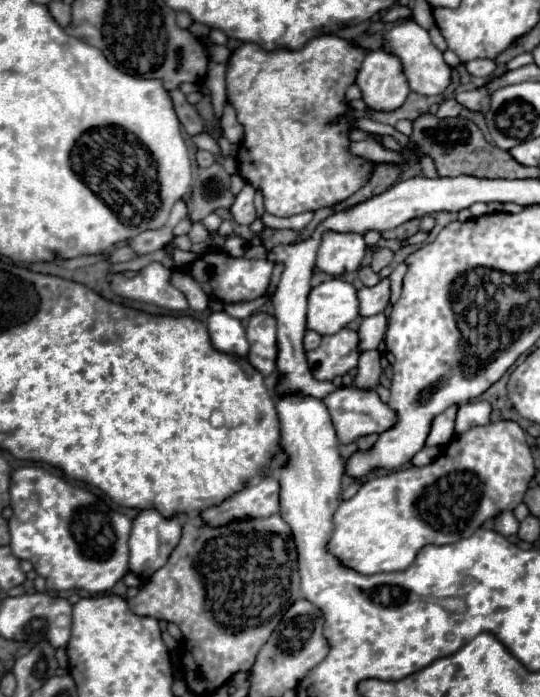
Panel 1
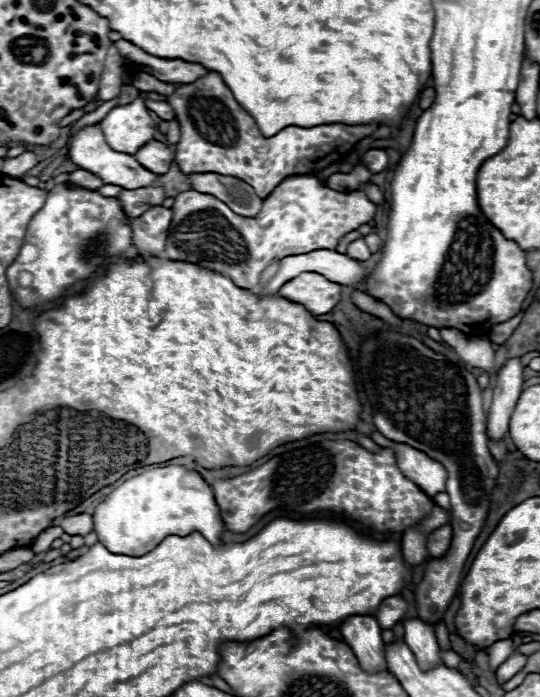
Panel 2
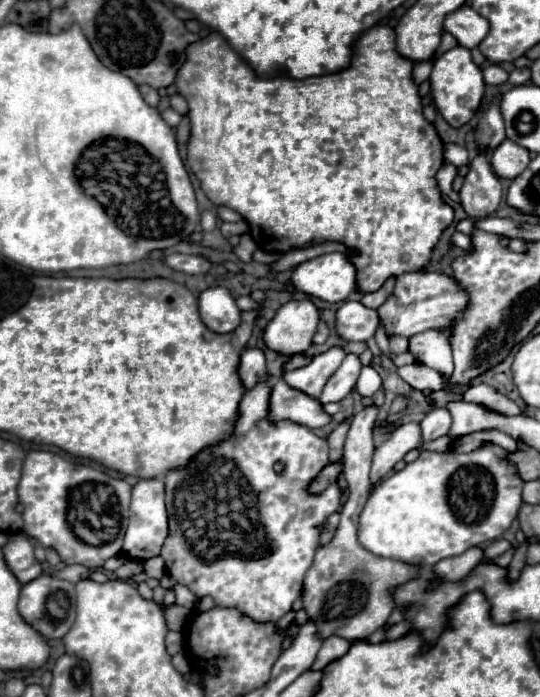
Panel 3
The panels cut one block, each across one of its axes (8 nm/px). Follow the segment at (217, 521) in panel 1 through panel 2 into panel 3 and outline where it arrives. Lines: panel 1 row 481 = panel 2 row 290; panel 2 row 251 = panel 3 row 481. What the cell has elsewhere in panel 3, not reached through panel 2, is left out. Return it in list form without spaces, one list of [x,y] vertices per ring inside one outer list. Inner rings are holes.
[[[330,464],[330,466],[326,466],[326,468],[320,472],[320,476],[310,484],[310,492],[318,494],[318,492],[322,492],[330,482],[336,482],[340,470],[342,470],[342,464]]]

